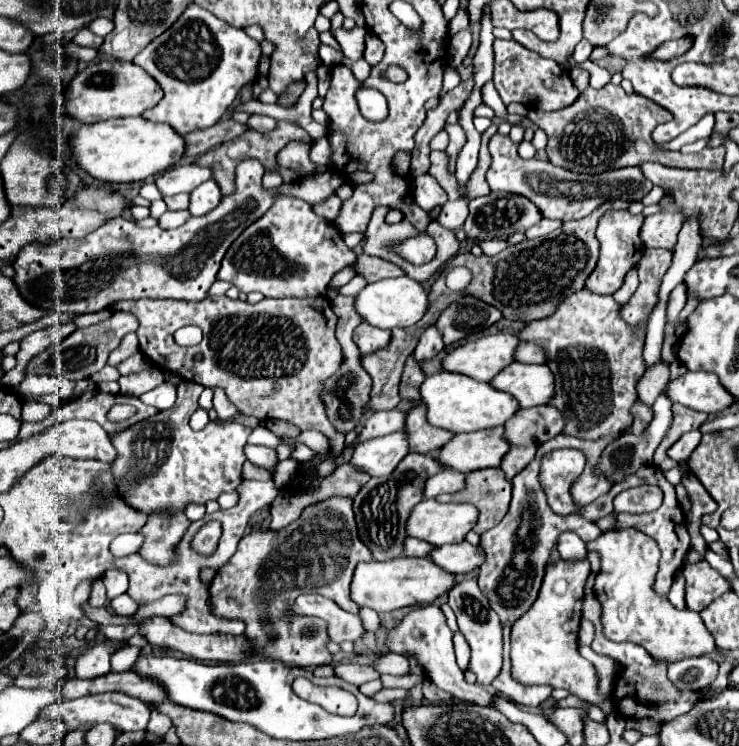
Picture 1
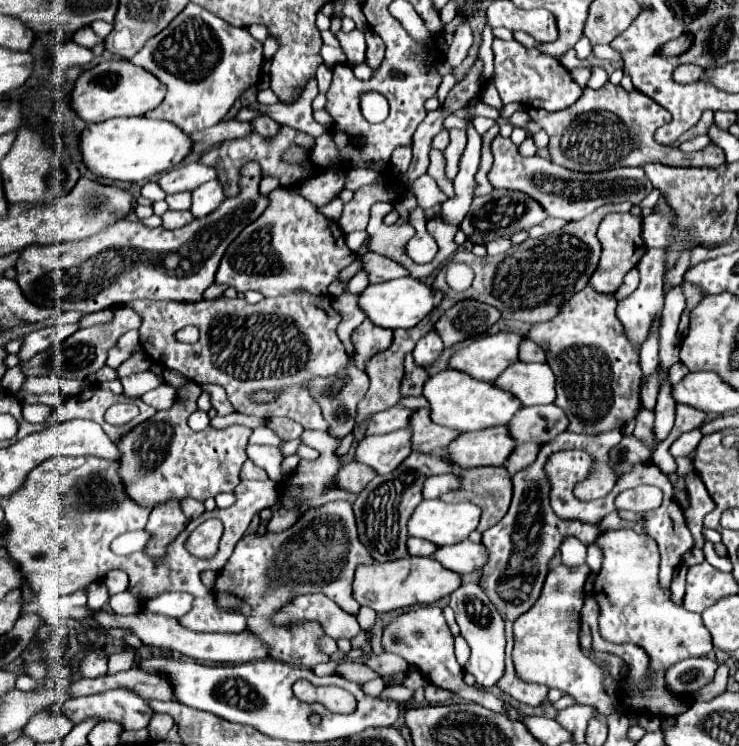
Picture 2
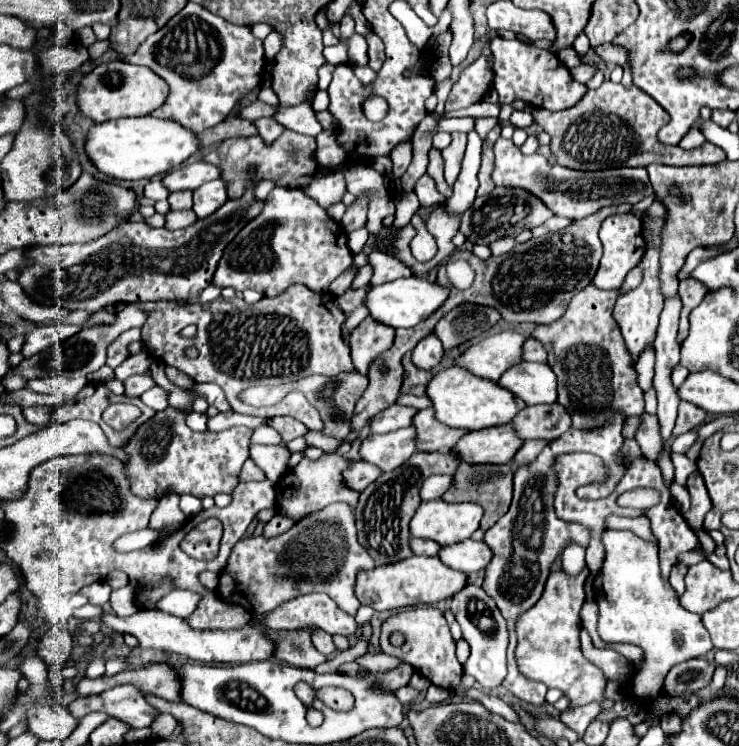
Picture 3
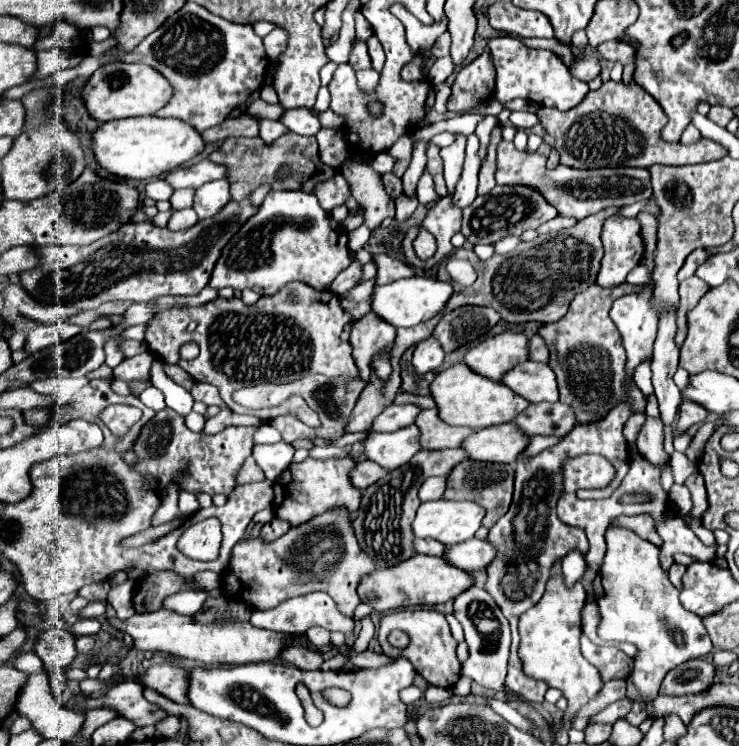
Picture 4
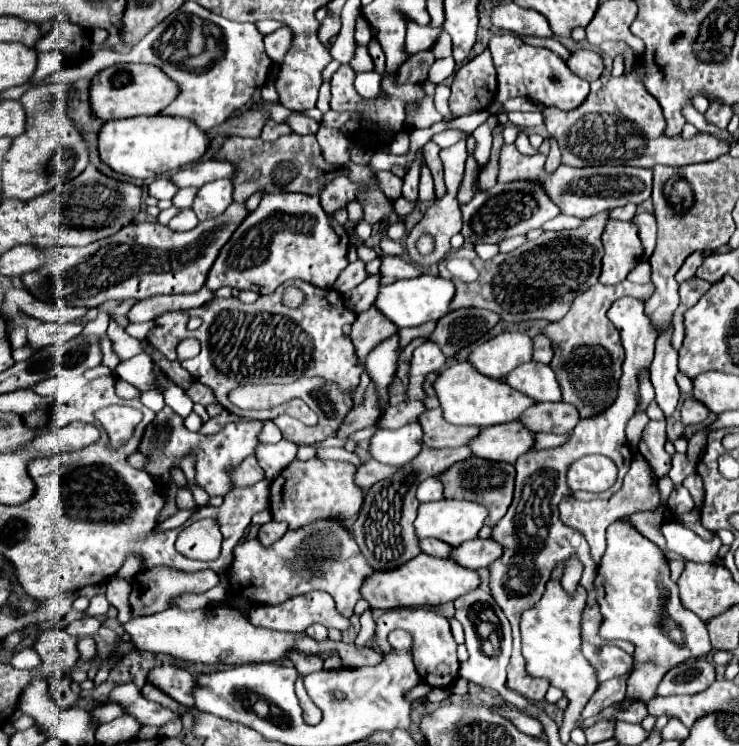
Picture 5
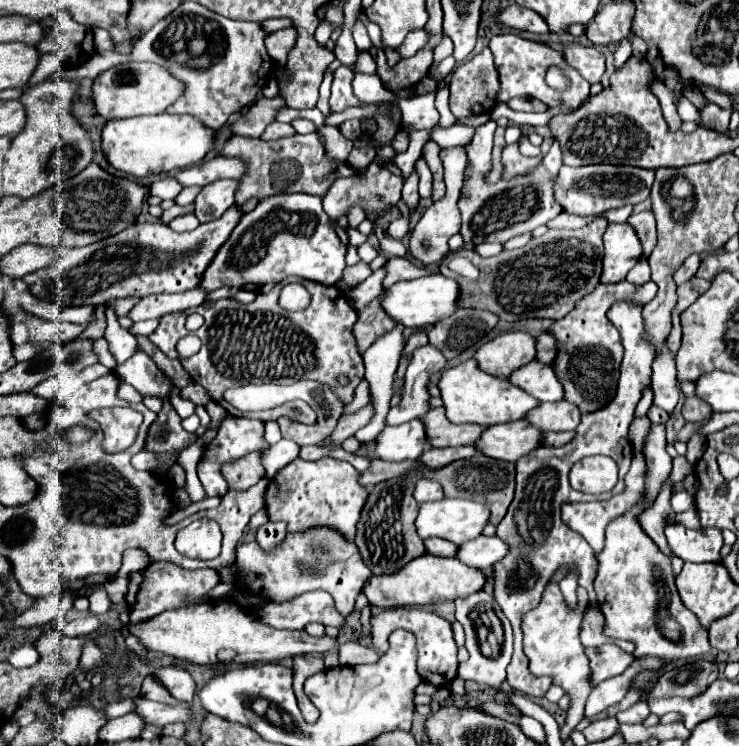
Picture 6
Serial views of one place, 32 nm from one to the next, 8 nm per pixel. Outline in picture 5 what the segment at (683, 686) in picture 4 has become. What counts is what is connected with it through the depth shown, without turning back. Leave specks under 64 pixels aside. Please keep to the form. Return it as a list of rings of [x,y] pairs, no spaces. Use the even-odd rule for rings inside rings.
[[[706,658],[688,660],[672,668],[658,686],[658,696],[704,692],[716,680],[716,668]]]

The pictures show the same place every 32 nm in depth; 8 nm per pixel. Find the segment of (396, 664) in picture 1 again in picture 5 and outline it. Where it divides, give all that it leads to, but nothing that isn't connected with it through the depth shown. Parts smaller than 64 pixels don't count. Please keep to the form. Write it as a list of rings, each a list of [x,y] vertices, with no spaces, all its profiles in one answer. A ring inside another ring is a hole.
[[[168,608],[158,614],[150,616],[138,616],[130,618],[126,622],[126,632],[132,636],[132,642],[140,650],[148,652],[164,652],[174,658],[200,662],[200,664],[252,664],[252,662],[276,662],[286,656],[290,650],[302,650],[312,654],[326,654],[338,650],[344,666],[348,668],[360,668],[360,666],[378,666],[384,656],[372,648],[358,648],[356,644],[344,644],[340,642],[336,648],[336,642],[314,642],[304,632],[292,634],[292,632],[276,632],[268,628],[256,628],[250,624],[248,618],[240,616],[232,608],[218,608],[212,616],[208,616],[208,610],[194,610],[194,612],[182,612],[178,608]]]

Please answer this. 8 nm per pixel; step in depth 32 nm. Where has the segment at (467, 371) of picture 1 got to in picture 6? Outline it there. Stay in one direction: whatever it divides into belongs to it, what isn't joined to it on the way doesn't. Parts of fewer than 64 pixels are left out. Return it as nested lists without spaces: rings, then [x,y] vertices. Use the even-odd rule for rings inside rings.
[[[504,332],[480,346],[474,354],[478,368],[496,378],[508,378],[512,370],[528,364],[536,354],[534,338],[526,332]]]

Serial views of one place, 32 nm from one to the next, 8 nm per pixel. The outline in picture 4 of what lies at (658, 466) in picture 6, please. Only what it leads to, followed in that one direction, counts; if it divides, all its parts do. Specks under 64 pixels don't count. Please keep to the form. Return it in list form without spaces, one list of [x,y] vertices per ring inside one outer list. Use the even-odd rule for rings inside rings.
[[[646,416],[646,422],[644,422],[644,426],[638,434],[638,440],[636,440],[640,454],[656,466],[660,466],[660,464],[664,464],[664,460],[668,460],[668,454],[662,448],[662,442],[664,442],[662,428],[664,426],[660,424],[660,418]]]

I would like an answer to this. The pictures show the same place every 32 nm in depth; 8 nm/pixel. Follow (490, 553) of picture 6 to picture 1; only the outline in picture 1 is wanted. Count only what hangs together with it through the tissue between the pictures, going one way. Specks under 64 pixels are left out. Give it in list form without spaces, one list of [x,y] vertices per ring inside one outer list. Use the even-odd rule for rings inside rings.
[[[468,542],[436,546],[430,550],[428,558],[450,574],[476,572],[480,568],[480,564],[484,562],[484,554],[480,552],[480,548],[472,546]]]

